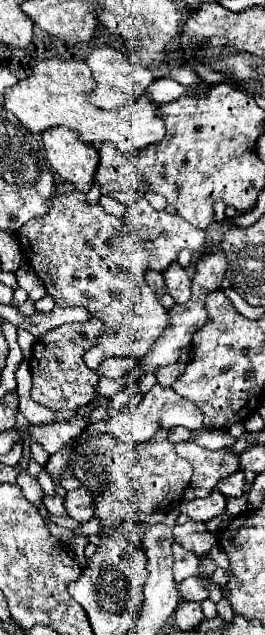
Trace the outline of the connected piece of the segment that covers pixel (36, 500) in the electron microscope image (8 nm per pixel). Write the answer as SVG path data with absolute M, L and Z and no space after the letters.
M21 469L21 471L19 471L19 475L17 475L17 485L23 489L23 495L25 495L33 505L41 505L43 491L41 491L37 479L27 473L27 469Z

